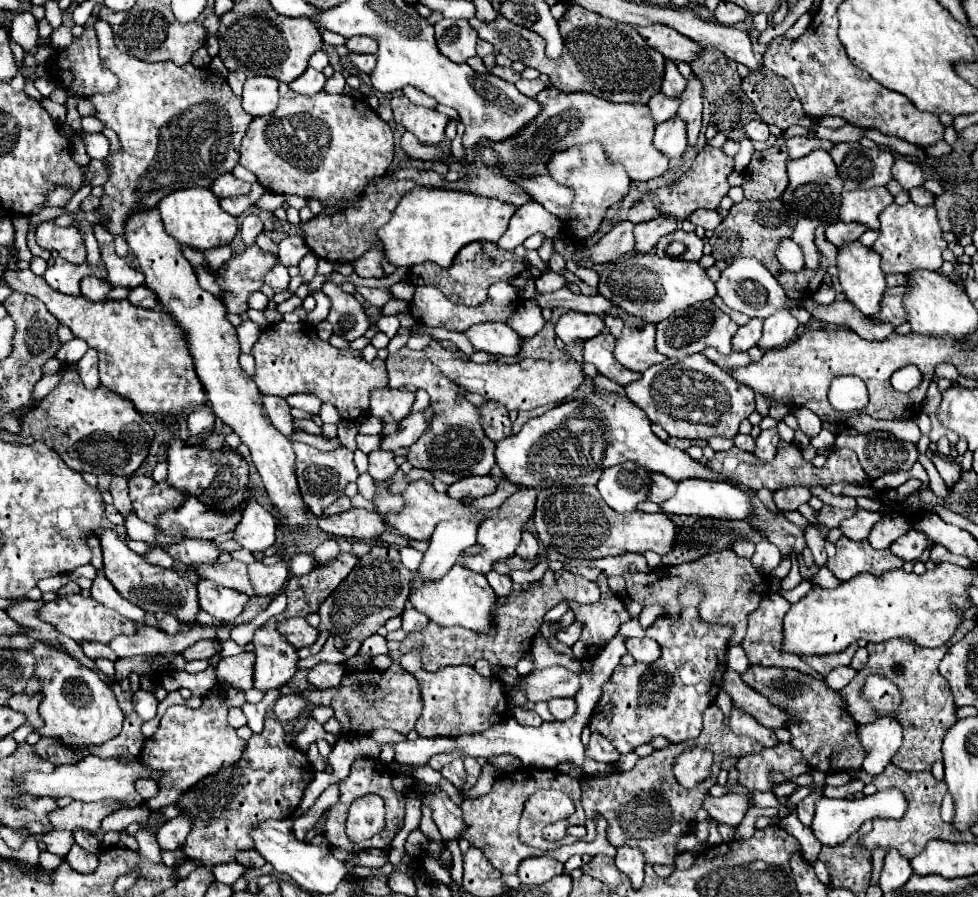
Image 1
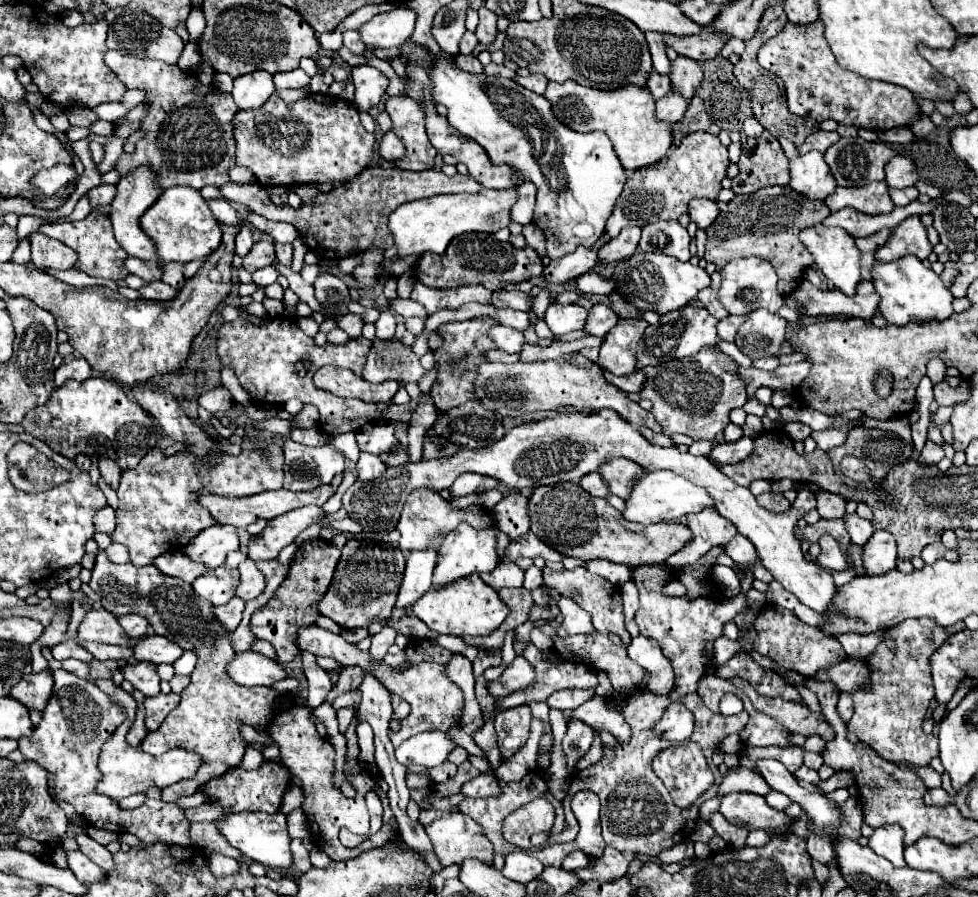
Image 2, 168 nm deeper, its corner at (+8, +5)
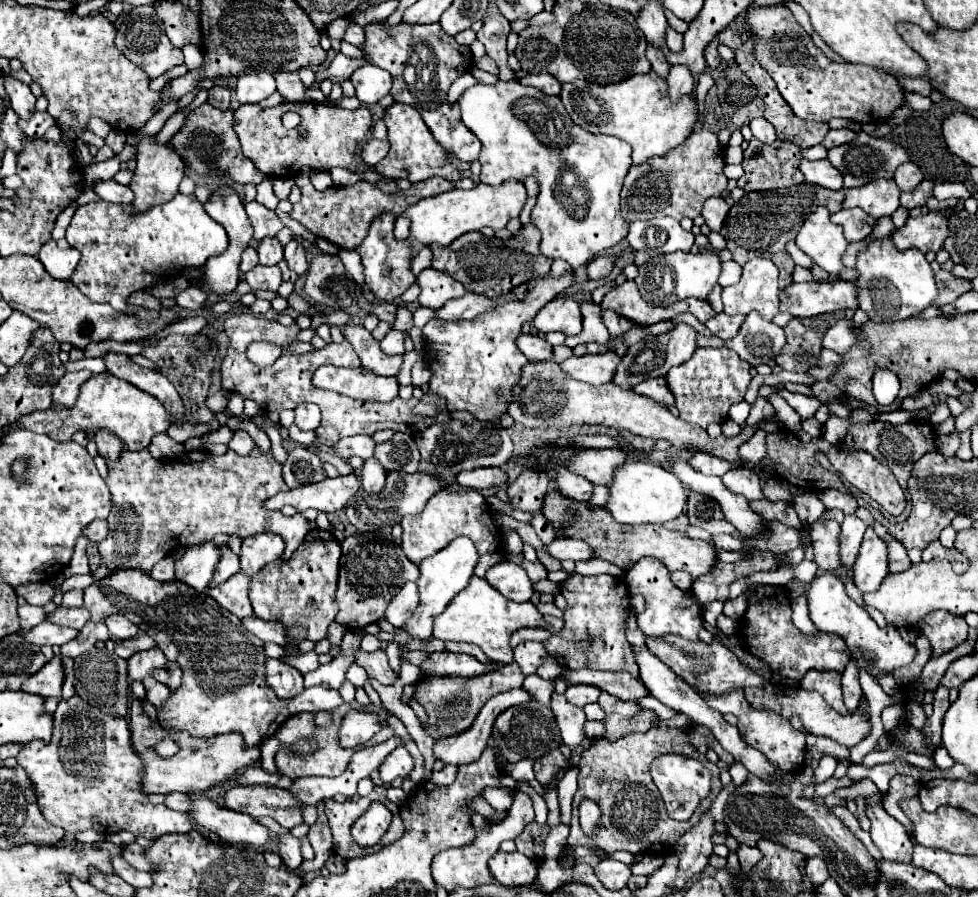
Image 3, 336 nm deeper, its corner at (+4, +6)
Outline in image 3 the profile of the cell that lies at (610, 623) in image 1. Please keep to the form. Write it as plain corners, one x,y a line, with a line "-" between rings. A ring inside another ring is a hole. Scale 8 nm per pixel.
573,572
565,582
561,582
561,594
569,602
569,610
565,612
565,630
569,632
569,636
549,636
543,642
545,650
555,656
561,666
567,668
629,672
633,678
639,678
631,644
625,638
625,624
631,614
631,596
625,582
607,574
583,576

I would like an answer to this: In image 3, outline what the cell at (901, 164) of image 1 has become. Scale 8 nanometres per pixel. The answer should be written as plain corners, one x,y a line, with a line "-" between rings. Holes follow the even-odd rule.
905,162
905,164
901,164
901,166
895,170
893,180
897,182
899,190
909,192
909,190
913,190
913,188
923,180
923,172
919,170
917,164
913,164
913,162

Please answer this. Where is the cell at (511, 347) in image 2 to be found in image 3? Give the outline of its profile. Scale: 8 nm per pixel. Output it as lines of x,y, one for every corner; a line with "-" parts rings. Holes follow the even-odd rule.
519,334
517,346
529,360
551,360
551,344
535,334

